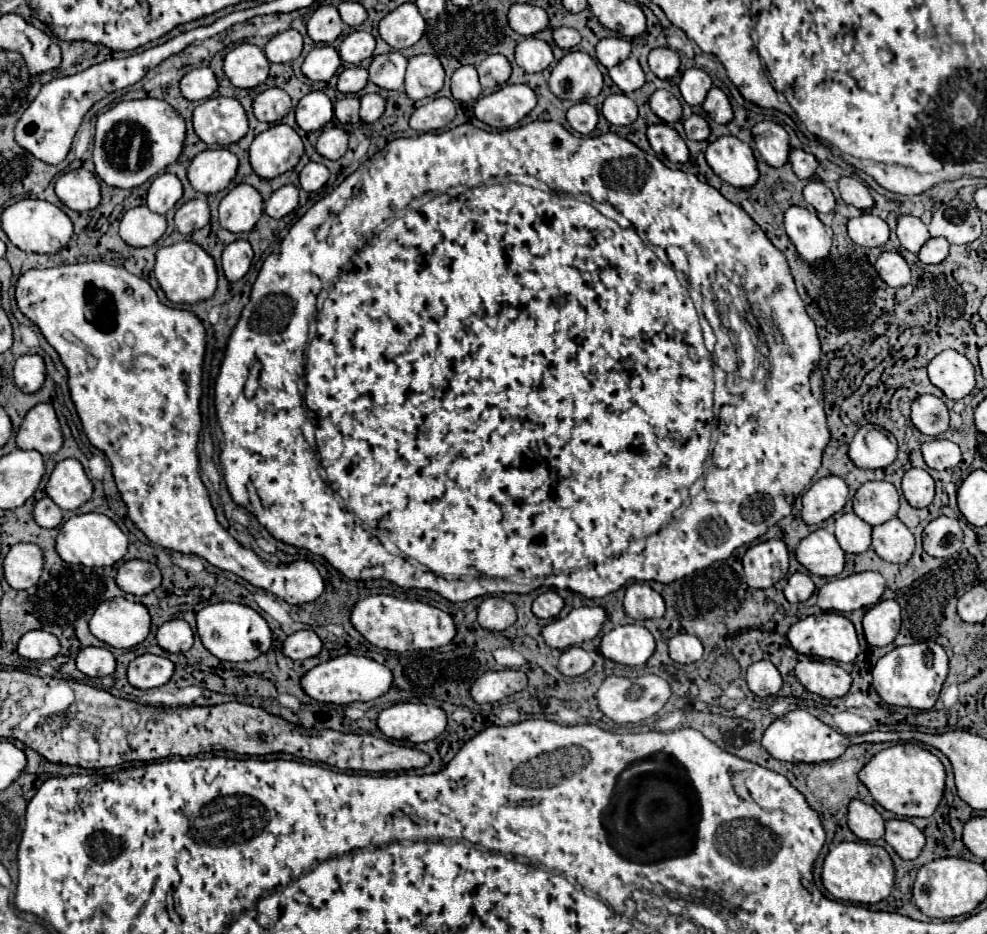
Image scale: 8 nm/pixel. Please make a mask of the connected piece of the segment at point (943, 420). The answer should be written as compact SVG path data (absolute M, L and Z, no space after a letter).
M920 395L912 403L910 417L914 427L930 437L938 437L948 429L948 409L944 401L934 395Z

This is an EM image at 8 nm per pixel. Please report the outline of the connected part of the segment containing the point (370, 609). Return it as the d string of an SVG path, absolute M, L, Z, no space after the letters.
M370 595L360 599L352 609L352 623L372 645L396 653L412 649L436 649L448 645L456 635L454 621L448 613L420 601L396 599L392 595Z

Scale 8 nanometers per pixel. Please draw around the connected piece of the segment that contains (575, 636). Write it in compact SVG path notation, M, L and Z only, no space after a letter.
M580 607L570 611L564 619L554 619L542 629L546 645L554 649L566 649L594 639L606 621L602 607Z

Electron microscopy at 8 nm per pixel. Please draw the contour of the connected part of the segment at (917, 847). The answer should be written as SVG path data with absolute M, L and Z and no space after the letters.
M890 819L886 823L884 839L902 859L916 859L926 843L924 833L904 819Z

